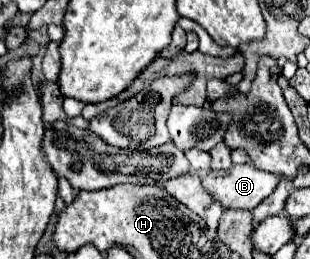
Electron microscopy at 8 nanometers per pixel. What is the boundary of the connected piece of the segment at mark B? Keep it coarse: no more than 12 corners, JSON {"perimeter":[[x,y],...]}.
{"perimeter":[[251,163],[201,177],[223,209],[255,209],[279,175]]}

